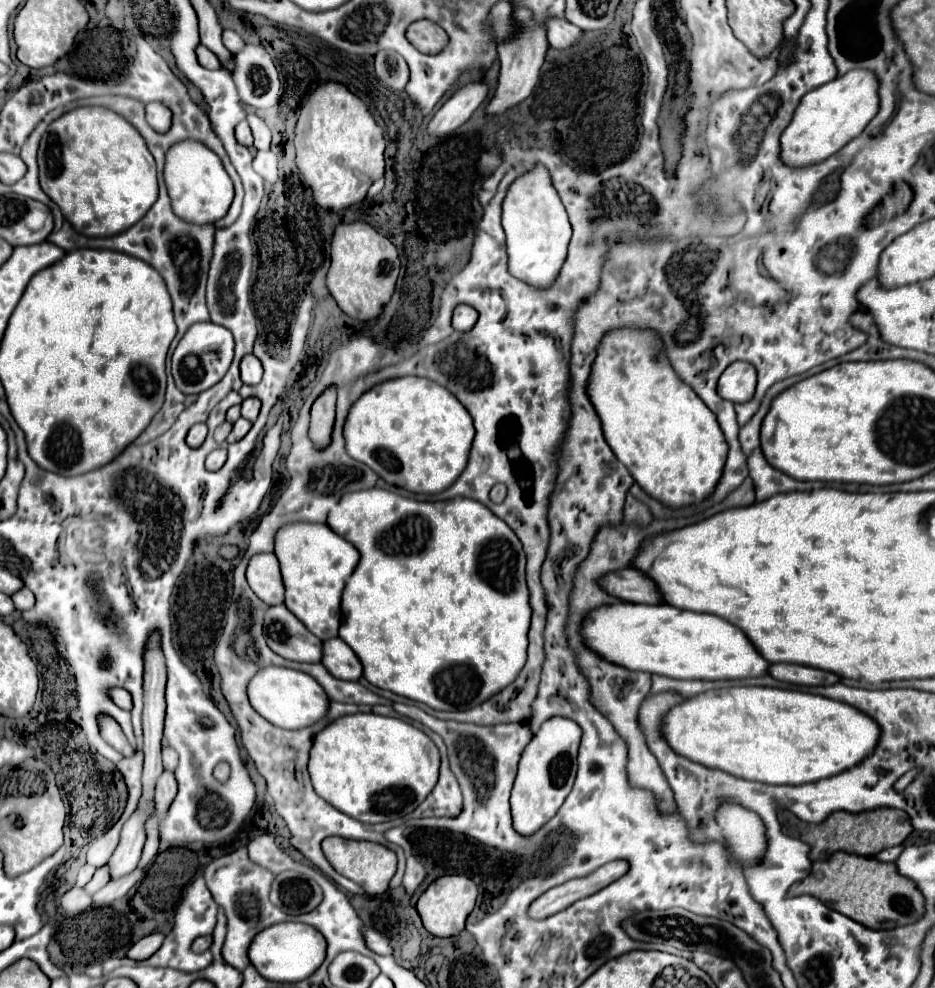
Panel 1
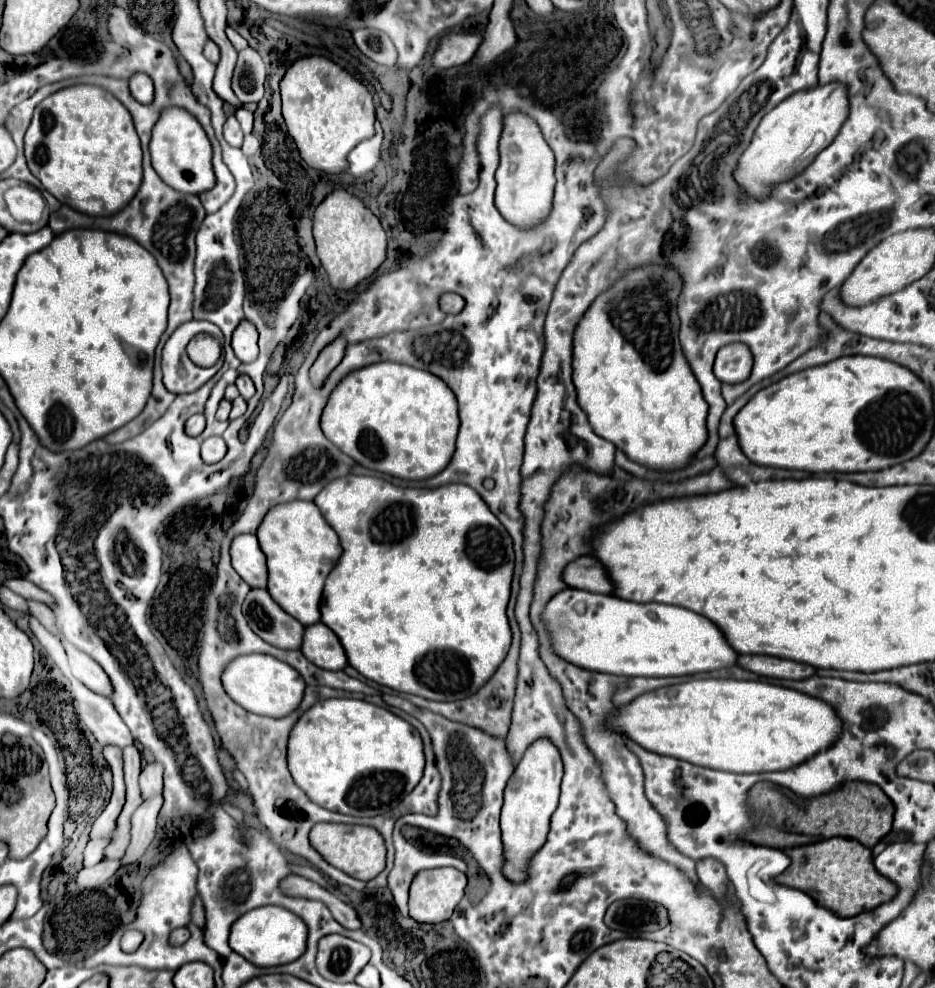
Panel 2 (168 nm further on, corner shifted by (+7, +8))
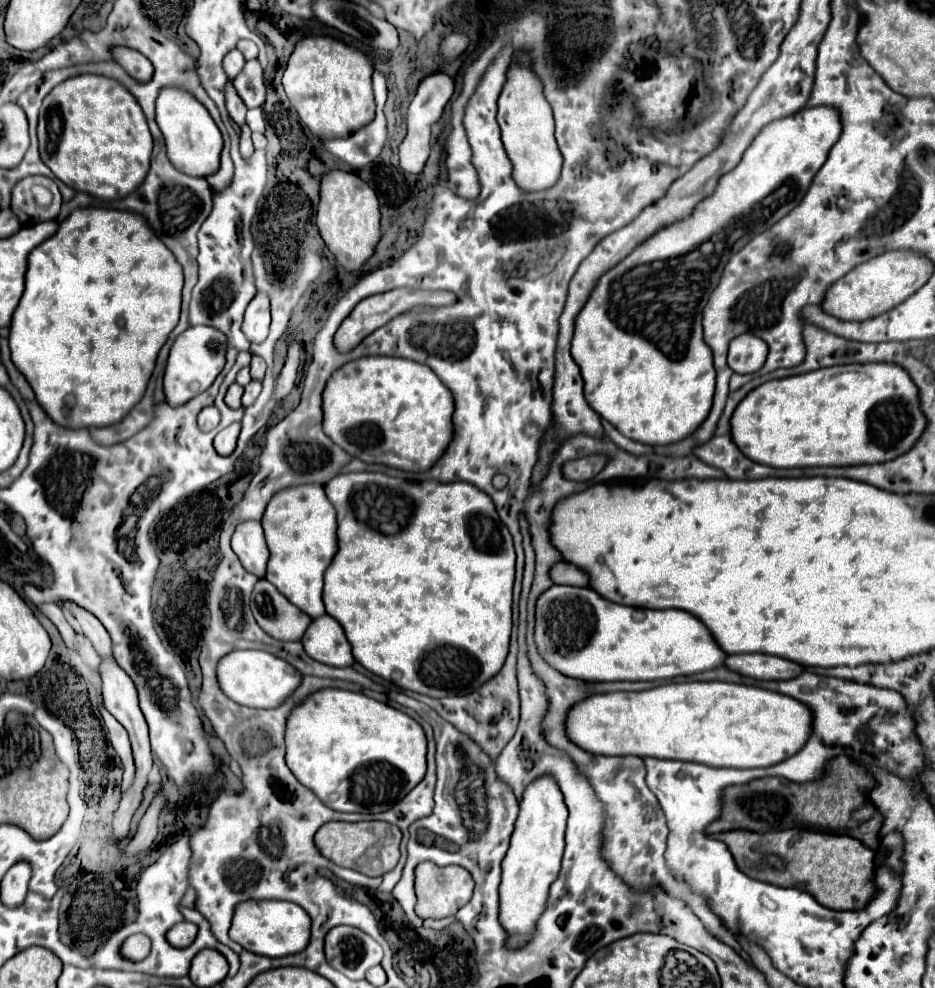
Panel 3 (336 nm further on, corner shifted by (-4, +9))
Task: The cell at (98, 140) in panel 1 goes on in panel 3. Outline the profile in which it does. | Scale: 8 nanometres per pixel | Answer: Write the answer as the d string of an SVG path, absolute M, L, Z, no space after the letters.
M77 75L57 85L41 105L37 125L41 161L75 191L115 201L135 191L151 163L153 139L135 97L115 79Z

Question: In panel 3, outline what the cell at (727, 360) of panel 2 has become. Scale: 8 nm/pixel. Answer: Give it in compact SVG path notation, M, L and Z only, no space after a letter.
M739 335L729 345L727 363L735 373L757 373L767 359L767 343L751 335Z

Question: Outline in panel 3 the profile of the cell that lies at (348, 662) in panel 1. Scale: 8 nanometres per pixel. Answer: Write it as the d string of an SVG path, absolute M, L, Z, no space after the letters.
M321 615L319 619L313 619L301 643L307 655L319 663L331 667L349 667L355 663L343 627L329 615Z

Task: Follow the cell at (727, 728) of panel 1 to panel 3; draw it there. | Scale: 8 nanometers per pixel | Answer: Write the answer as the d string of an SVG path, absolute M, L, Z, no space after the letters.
M725 681L669 683L637 693L595 693L567 715L567 735L597 755L637 755L755 769L799 753L813 731L811 709L777 691Z

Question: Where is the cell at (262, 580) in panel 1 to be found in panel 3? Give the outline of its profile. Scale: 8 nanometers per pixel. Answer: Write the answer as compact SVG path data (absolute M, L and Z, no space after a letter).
M247 521L237 525L233 539L231 539L231 547L235 551L235 555L239 557L241 565L257 575L259 579L265 577L267 573L267 561L269 561L269 549L263 537L263 527L259 521Z

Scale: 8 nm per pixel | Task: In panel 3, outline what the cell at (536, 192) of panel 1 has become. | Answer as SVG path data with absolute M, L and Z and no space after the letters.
M525 55L517 59L517 65L509 67L507 83L499 97L497 123L501 127L501 137L507 157L513 163L513 179L517 187L525 193L539 193L553 187L561 177L563 155L553 135L555 125L553 125L551 107L545 101L541 83L535 77L535 73L529 69Z

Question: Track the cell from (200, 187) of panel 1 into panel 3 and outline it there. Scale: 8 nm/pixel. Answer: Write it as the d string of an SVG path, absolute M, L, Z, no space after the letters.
M167 87L157 97L157 125L165 137L167 157L181 173L191 177L209 177L219 169L219 155L223 149L221 131L207 113L207 109L187 91Z

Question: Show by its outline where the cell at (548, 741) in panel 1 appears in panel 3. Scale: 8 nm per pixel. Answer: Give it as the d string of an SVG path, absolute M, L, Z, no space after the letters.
M541 775L529 783L519 801L519 817L511 835L511 847L503 859L503 881L499 887L499 921L509 933L509 947L521 947L529 941L541 909L545 909L549 885L555 881L561 869L565 823L567 807L553 775Z

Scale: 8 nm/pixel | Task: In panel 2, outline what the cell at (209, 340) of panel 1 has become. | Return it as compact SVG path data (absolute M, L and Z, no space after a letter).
M190 320L182 326L178 326L172 336L166 340L162 348L162 382L168 392L172 394L188 394L198 390L202 384L206 384L222 366L222 360L218 360L212 368L200 368L196 366L188 354L186 344L200 332L222 336L222 332L212 322L204 320Z

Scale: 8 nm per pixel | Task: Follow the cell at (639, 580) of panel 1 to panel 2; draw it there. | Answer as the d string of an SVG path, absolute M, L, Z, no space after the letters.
M582 556L570 562L562 572L562 580L570 588L580 588L598 594L612 592L612 582L608 578L608 572L594 556Z

